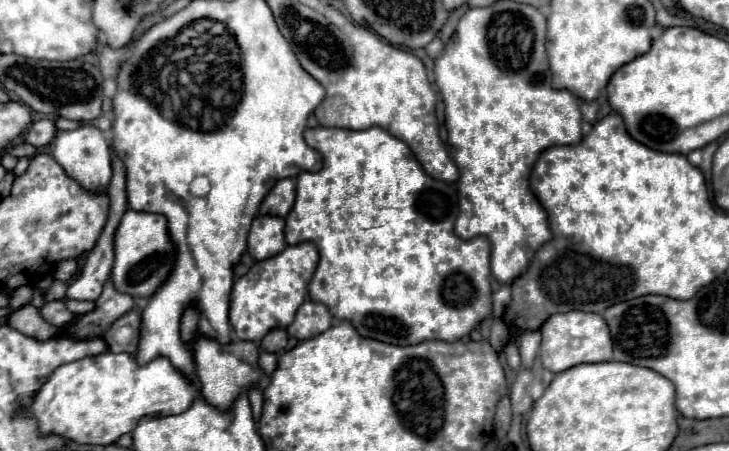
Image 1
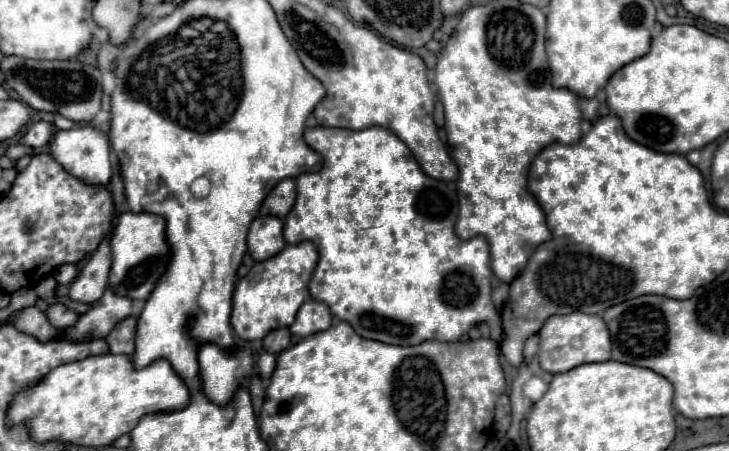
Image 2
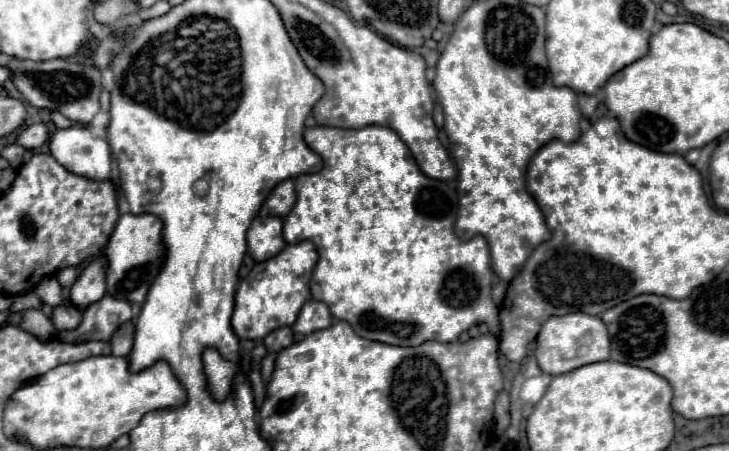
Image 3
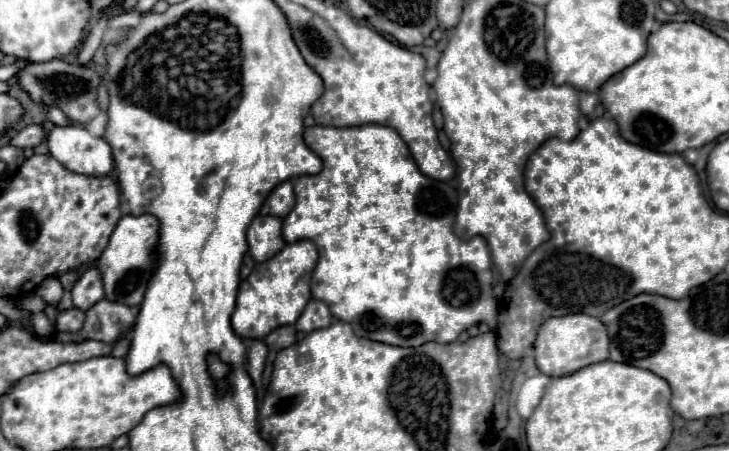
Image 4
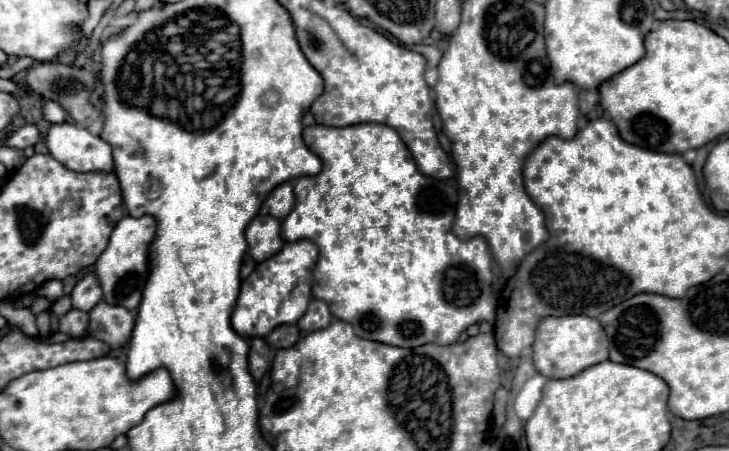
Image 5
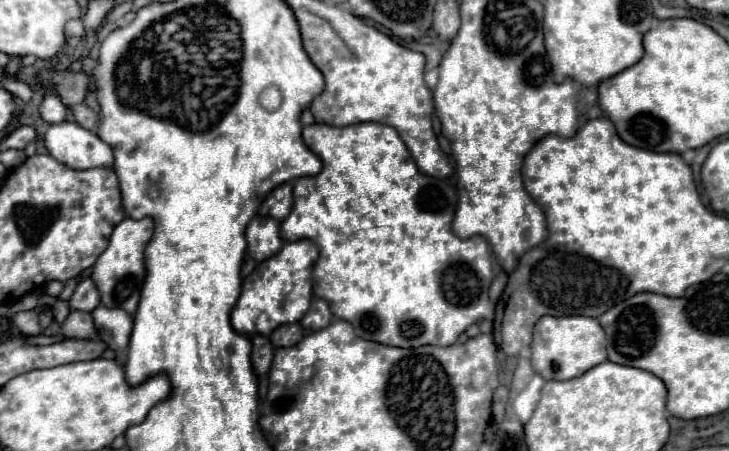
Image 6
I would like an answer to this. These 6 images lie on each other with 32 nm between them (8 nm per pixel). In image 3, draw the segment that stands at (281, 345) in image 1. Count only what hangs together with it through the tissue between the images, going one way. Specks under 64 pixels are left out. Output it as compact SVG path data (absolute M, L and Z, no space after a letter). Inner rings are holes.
M290 326L272 330L266 338L264 338L264 346L268 348L268 352L280 352L282 348L288 348L294 342L294 330Z

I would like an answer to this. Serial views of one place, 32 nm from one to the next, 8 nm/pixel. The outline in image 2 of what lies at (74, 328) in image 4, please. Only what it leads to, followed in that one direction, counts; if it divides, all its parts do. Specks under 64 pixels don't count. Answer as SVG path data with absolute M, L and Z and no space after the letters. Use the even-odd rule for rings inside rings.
M58 302L58 304L52 304L52 306L48 308L46 316L48 316L50 324L52 324L52 326L56 326L58 330L64 330L64 328L74 326L74 324L78 322L78 318L80 318L80 314L78 314L78 312L74 312L74 310L66 308L66 306L64 306L64 304L60 304L60 302Z

